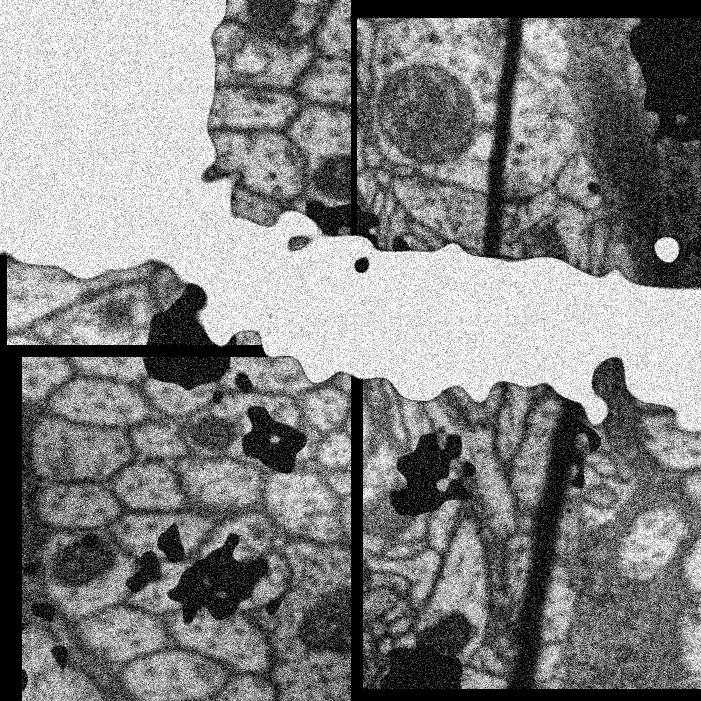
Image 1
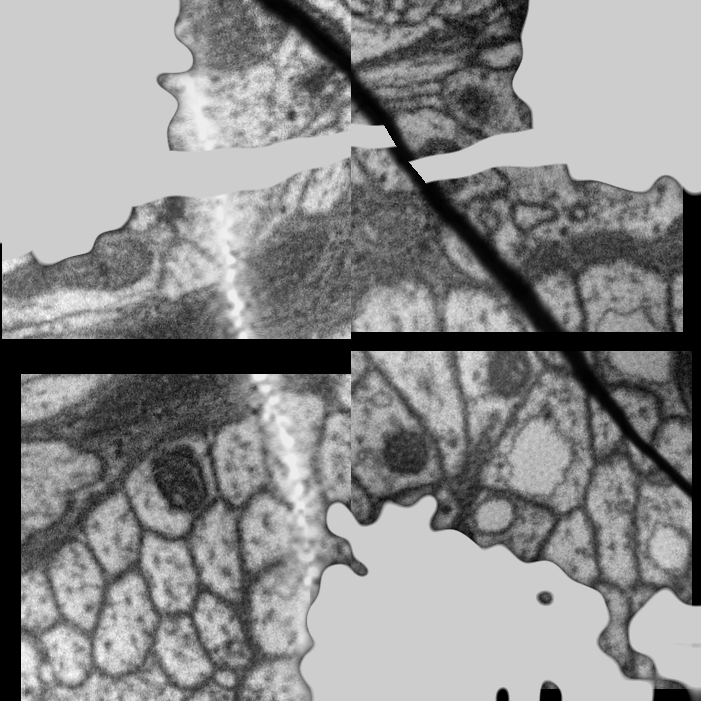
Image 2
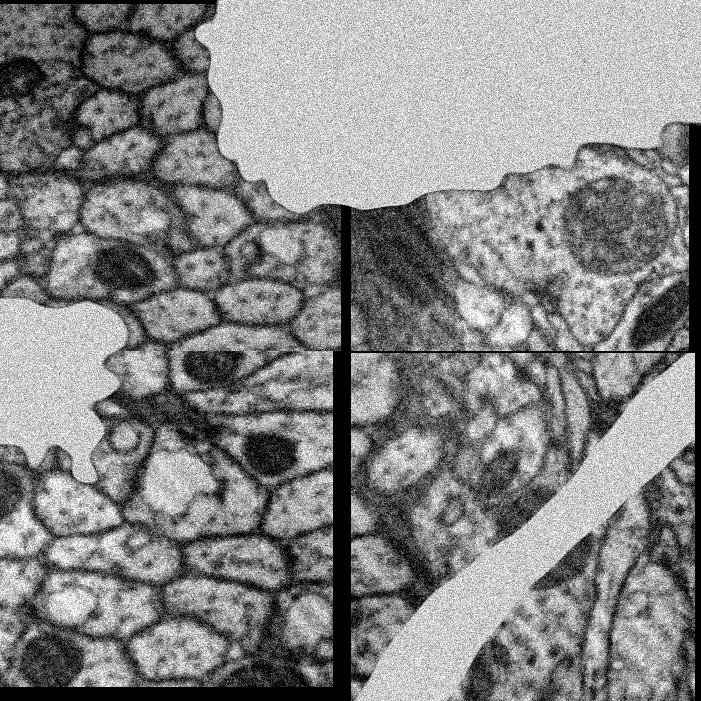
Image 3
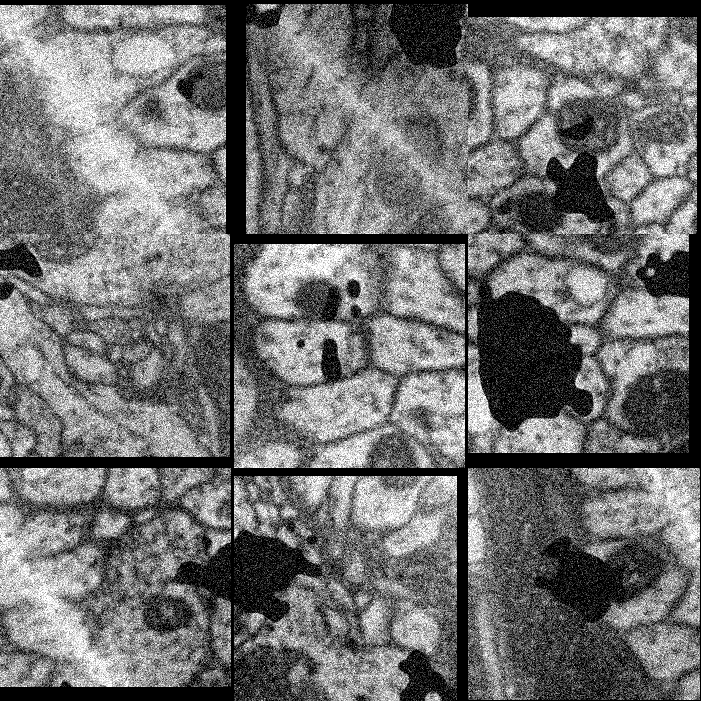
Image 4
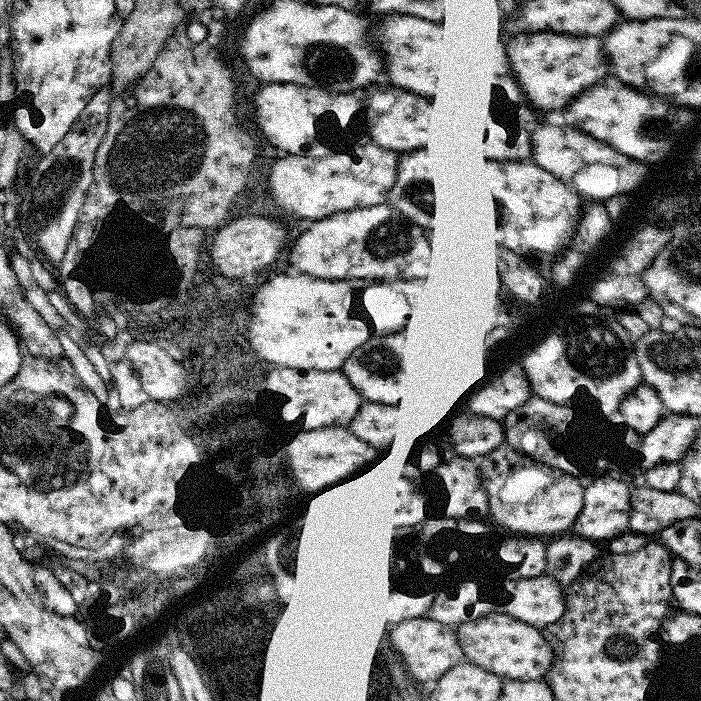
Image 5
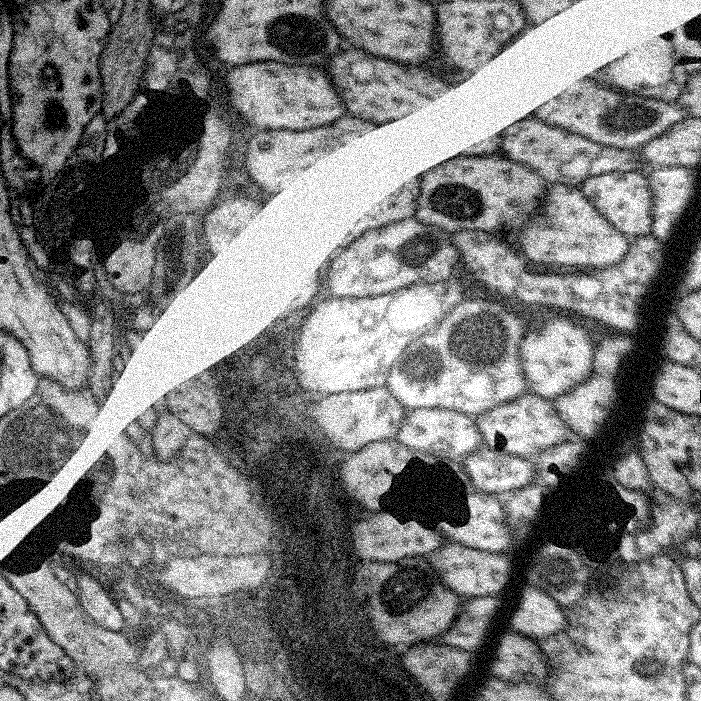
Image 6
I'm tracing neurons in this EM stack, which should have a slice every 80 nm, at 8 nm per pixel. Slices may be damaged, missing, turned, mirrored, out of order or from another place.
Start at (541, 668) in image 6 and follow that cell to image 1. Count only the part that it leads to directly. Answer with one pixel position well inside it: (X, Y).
(222, 634)

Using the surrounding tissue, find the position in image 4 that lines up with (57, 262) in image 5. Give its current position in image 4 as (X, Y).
(316, 527)

